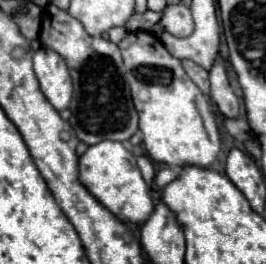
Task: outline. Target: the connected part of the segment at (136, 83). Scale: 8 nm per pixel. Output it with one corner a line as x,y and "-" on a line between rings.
145,30
131,32
125,40
119,42
119,48
125,60
133,104
139,112
143,144
151,160
171,168
209,168
217,158
219,144
211,142
203,128
203,120
195,108
195,96
199,90
185,74
181,60
171,56
159,38

